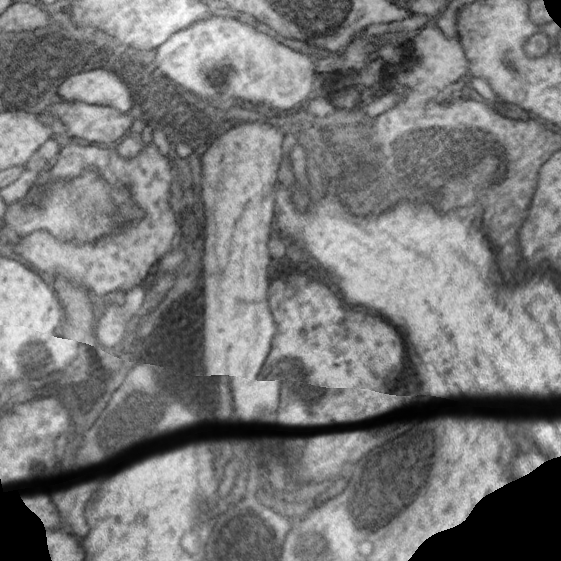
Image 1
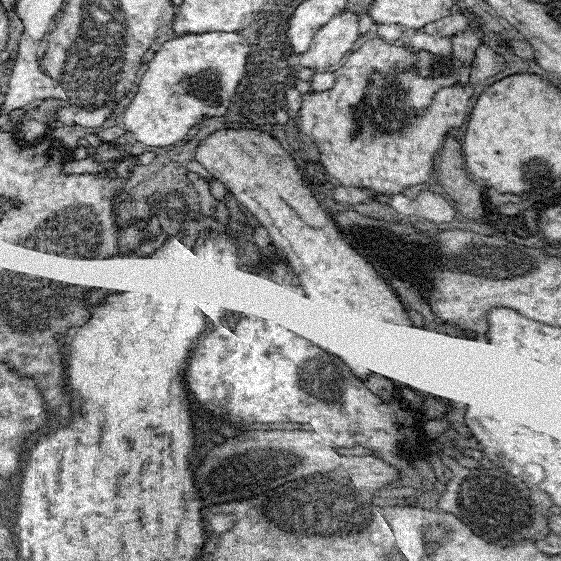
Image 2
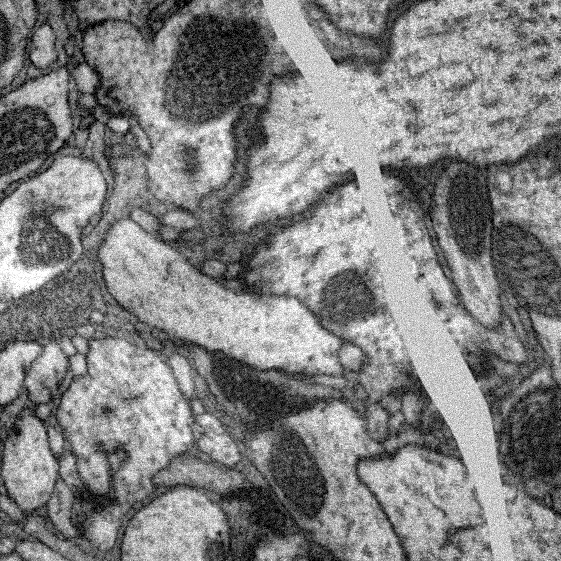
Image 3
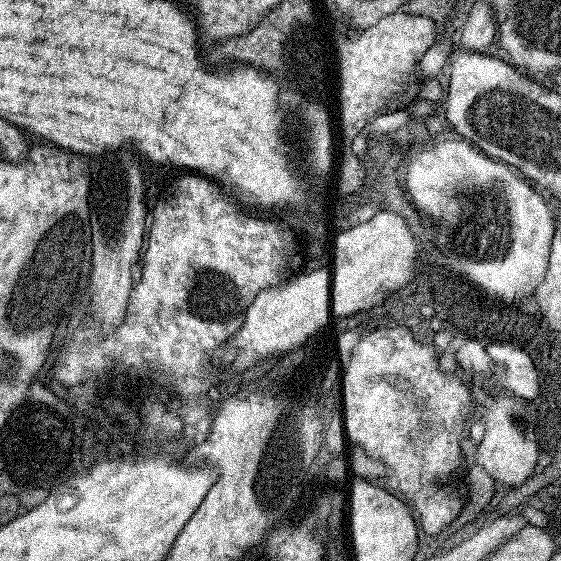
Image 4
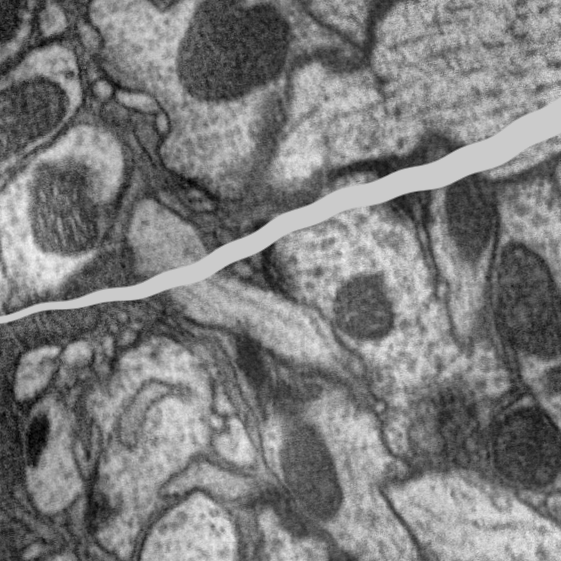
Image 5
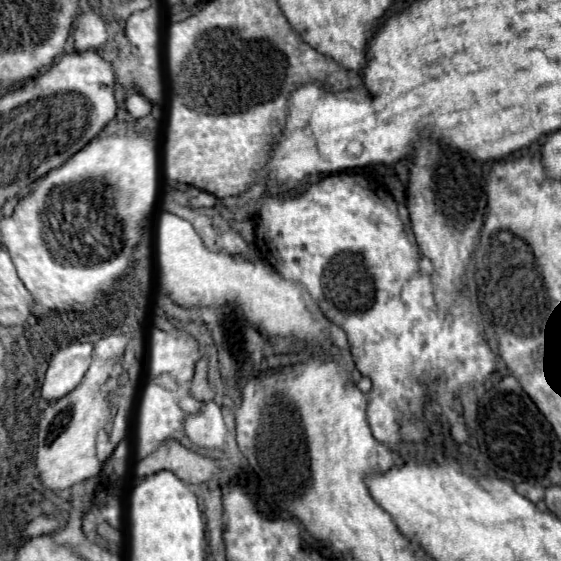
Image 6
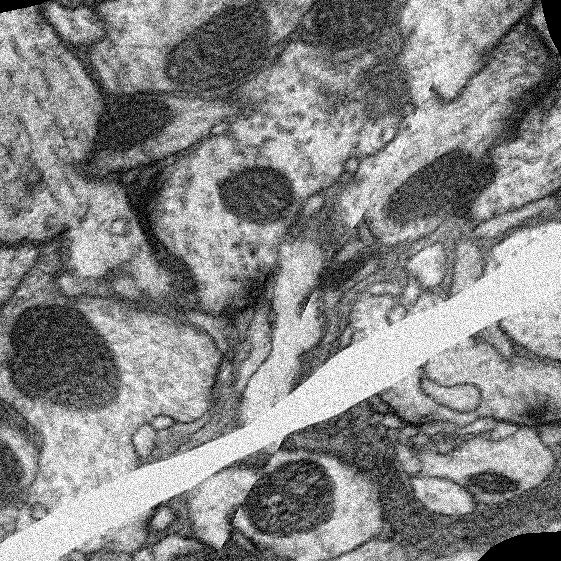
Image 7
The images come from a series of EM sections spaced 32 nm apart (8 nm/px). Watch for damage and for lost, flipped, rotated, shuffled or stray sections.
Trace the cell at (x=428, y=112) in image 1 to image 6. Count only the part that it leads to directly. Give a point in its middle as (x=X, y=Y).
(x=221, y=86)

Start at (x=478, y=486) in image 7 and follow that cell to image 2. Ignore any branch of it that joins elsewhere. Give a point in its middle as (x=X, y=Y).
(x=411, y=1)

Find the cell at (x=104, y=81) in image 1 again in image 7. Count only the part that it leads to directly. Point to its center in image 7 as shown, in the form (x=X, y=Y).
(x=444, y=495)

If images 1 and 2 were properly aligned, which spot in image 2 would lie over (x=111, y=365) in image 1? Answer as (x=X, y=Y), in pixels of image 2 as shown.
(x=479, y=218)

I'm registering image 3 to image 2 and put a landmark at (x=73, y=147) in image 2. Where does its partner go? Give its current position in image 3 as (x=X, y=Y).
(x=114, y=118)

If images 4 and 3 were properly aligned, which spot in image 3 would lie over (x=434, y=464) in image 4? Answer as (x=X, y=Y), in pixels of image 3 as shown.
(x=101, y=478)

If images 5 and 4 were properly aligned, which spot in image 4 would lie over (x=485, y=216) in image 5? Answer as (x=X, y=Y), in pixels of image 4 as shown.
(x=97, y=190)

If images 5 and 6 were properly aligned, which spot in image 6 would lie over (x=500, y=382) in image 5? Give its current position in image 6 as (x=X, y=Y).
(x=480, y=362)

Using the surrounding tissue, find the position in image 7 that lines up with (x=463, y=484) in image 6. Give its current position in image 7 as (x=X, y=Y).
(x=412, y=50)

